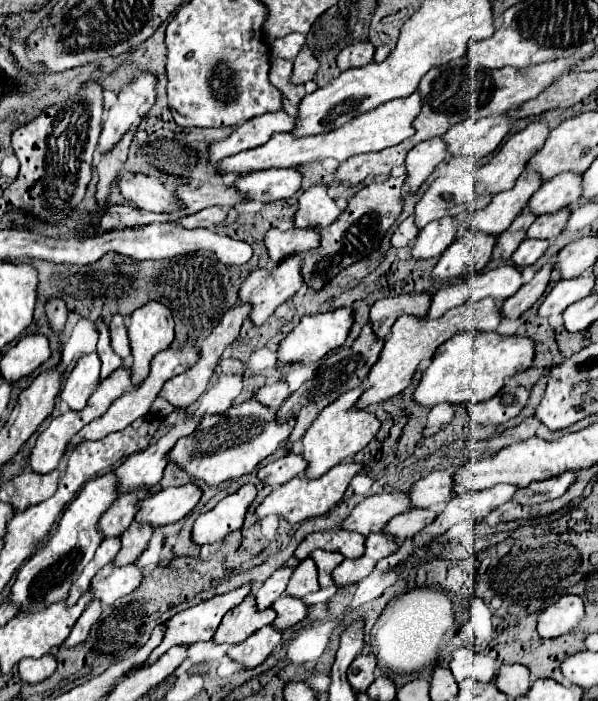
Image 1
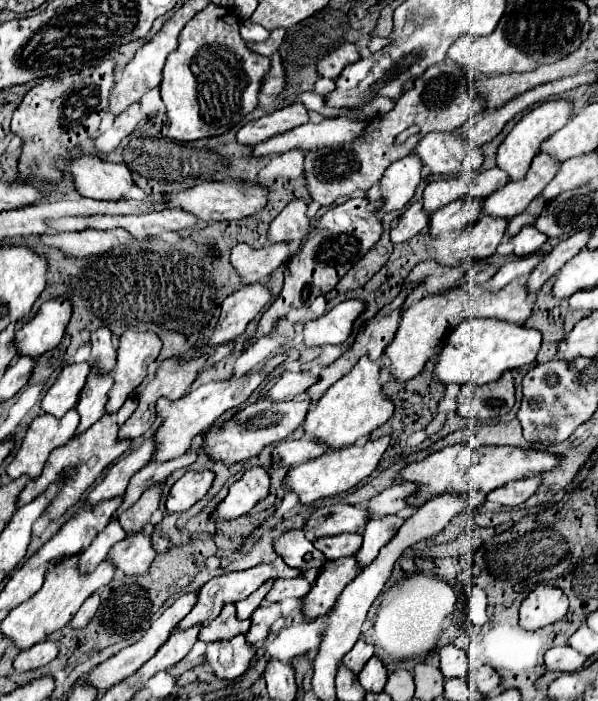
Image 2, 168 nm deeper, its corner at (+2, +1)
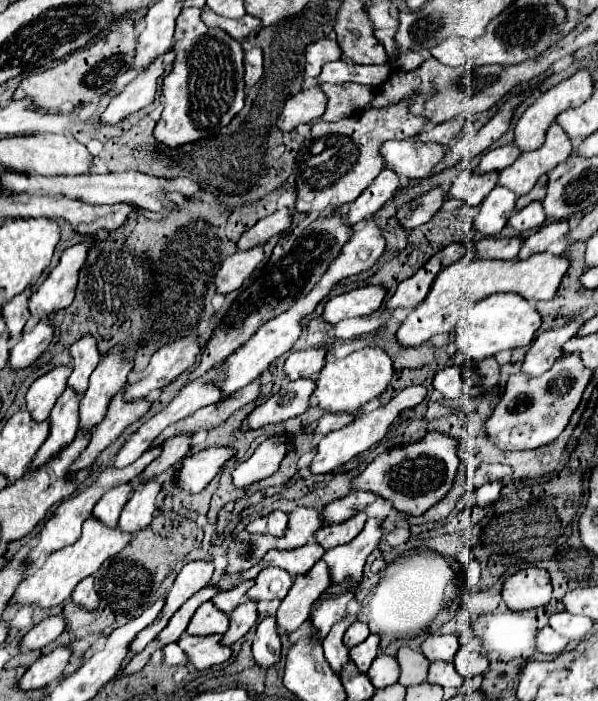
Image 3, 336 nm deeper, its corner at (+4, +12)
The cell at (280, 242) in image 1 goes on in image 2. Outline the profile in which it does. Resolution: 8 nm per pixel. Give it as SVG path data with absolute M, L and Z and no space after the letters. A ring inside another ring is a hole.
M244 243L236 245L230 255L230 263L240 275L242 285L264 283L272 271L276 271L290 257L288 245L276 243L260 249L252 249Z

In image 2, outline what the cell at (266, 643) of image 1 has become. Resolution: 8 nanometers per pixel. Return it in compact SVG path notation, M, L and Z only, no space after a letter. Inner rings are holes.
M236 635L228 641L208 643L204 657L218 679L236 679L248 669L254 649L246 643L244 635Z

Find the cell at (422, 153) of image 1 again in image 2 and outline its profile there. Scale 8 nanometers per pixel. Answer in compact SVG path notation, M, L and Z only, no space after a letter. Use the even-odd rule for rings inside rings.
M412 155L392 163L392 167L388 167L384 177L380 179L382 207L378 209L378 213L392 213L404 209L420 181L422 181L420 161L412 159Z

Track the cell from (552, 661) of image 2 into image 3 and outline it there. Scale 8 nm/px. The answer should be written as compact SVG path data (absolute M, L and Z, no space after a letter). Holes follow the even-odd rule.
M550 626L542 628L538 632L538 638L536 638L536 648L542 652L542 654L560 654L566 650L570 640L566 640L564 636L560 636L558 632L554 632Z

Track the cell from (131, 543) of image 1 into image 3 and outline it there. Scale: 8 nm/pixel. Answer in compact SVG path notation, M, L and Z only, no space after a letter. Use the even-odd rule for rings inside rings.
M188 436L170 438L168 442L164 442L160 456L156 460L152 460L150 466L146 466L146 470L142 472L142 478L138 478L138 482L132 482L132 484L136 486L136 484L142 484L142 480L158 478L166 468L170 468L176 462L180 462L186 456L188 450L190 450L190 438Z

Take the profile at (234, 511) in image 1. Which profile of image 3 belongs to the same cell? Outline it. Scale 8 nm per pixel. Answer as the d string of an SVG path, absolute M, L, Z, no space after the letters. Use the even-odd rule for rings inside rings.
M274 436L264 440L248 460L244 460L234 468L232 472L234 486L246 490L248 486L260 482L262 478L272 476L278 470L288 450L290 450L290 444L286 442L284 436Z

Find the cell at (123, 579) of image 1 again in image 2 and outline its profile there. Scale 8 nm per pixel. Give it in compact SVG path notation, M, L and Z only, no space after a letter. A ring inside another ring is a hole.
M144 531L128 535L108 553L108 559L112 559L112 563L116 563L116 569L124 575L144 573L154 557L156 551L152 547L152 539Z

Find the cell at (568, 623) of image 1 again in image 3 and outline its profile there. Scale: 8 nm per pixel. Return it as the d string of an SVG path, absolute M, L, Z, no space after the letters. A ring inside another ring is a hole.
M524 568L504 582L502 598L512 612L546 606L552 600L550 574L542 568Z

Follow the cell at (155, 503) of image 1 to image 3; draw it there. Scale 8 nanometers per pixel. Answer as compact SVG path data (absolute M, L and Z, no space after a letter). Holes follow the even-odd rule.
M206 448L194 456L188 456L178 470L178 488L188 488L190 494L202 492L220 472L224 462L230 460L234 454L234 448Z

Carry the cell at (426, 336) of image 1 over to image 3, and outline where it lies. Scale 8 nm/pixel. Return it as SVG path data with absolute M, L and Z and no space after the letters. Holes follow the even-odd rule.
M468 252L458 262L450 264L446 270L442 270L436 276L434 284L430 286L428 296L414 308L414 312L398 328L396 340L402 348L412 348L412 346L422 346L436 334L452 332L452 328L458 320L458 312L464 308L472 308L476 302L488 298L490 294L514 292L514 294L522 296L524 300L530 300L530 298L534 298L534 302L552 300L568 266L570 266L568 258L554 256L550 252L532 254L530 258L526 258L522 262L478 260Z

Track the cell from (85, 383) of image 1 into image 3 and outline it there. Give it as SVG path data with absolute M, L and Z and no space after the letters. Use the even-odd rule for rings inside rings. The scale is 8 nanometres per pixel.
M58 366L32 382L26 394L26 404L34 420L46 420L50 416L50 408L54 408L58 396L62 396L62 392L66 390L70 370L70 366Z

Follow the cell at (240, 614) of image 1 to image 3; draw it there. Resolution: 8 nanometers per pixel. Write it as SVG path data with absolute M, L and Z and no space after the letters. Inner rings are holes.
M204 602L190 620L188 634L194 636L208 636L208 634L224 634L230 626L230 616L218 610L212 602Z

